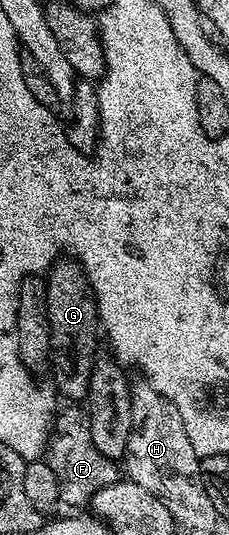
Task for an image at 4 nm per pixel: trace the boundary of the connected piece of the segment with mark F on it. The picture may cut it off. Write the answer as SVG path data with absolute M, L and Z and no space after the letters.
M66 405L66 408L59 410L55 414L50 432L50 441L48 444L48 462L52 467L53 473L56 473L56 481L59 485L59 497L63 504L70 506L67 508L78 509L81 503L89 504L93 500L96 493L100 493L100 489L104 489L108 485L116 483L120 479L120 467L117 462L108 457L104 457L104 453L100 453L100 449L96 449L96 445L92 445L92 429L90 428L90 417L85 410L78 405Z

